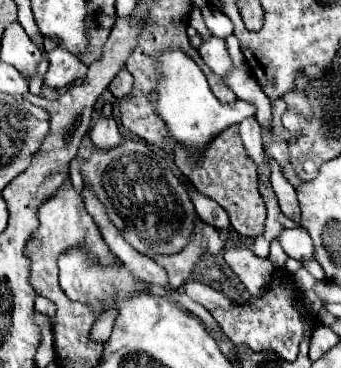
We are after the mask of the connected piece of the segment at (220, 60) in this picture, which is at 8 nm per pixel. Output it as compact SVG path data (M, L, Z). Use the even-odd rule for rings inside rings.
M208 38L200 48L198 48L202 60L208 64L208 68L218 74L218 76L226 76L226 72L232 68L230 56L226 52L226 42L222 38Z

